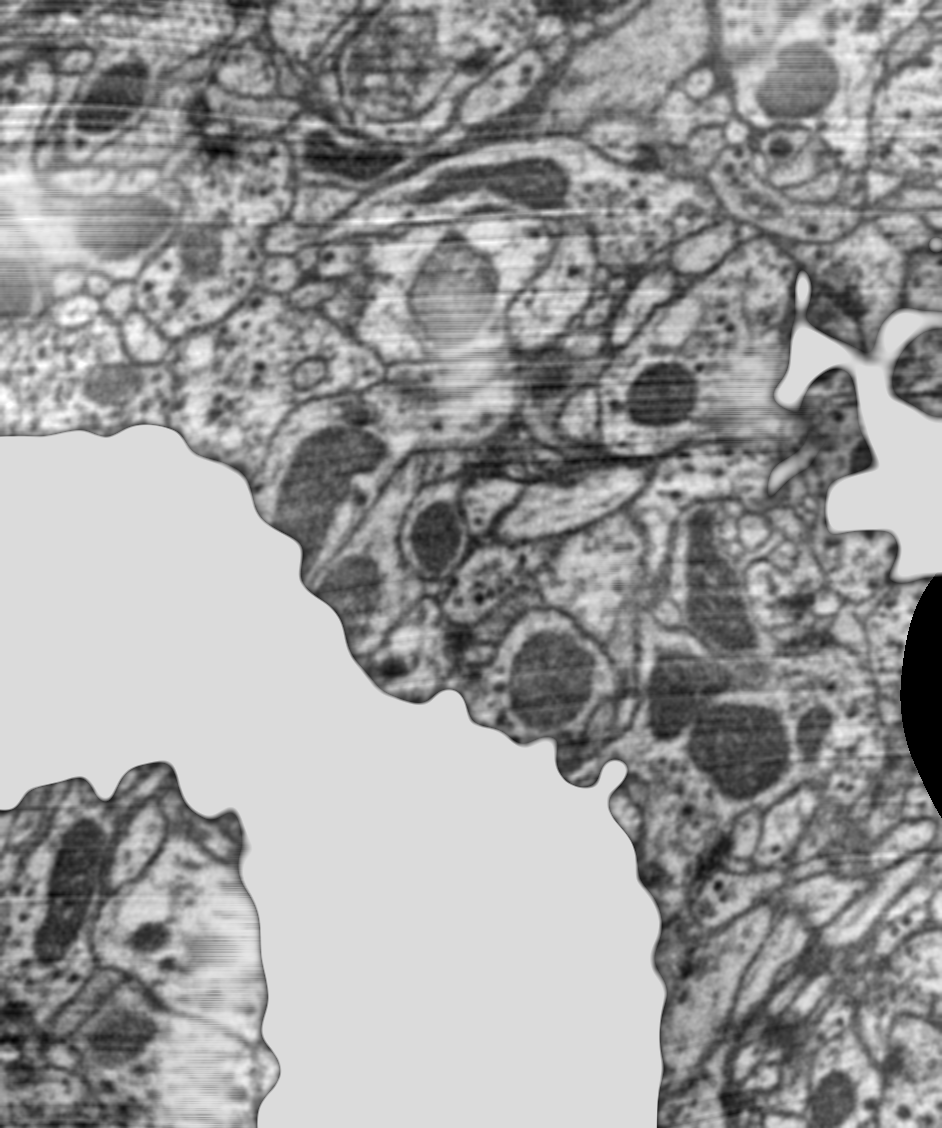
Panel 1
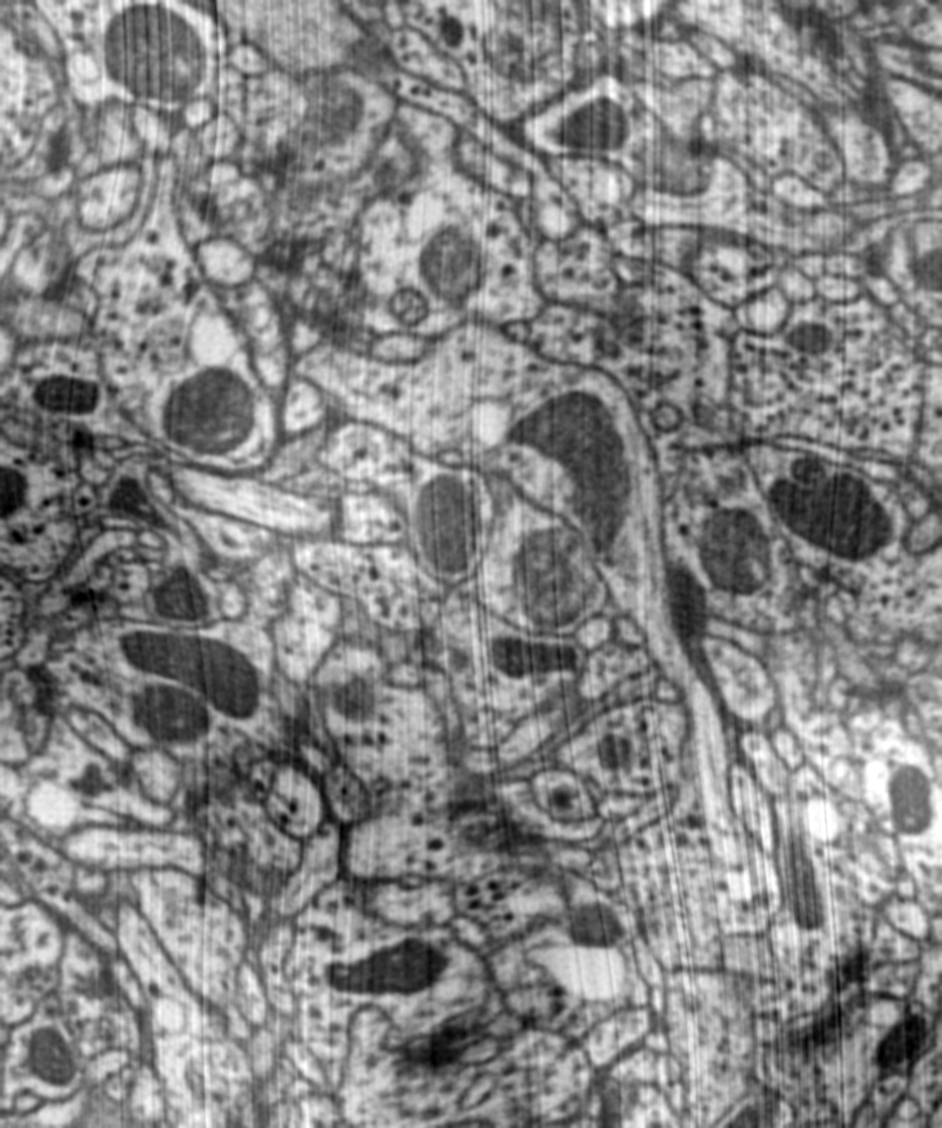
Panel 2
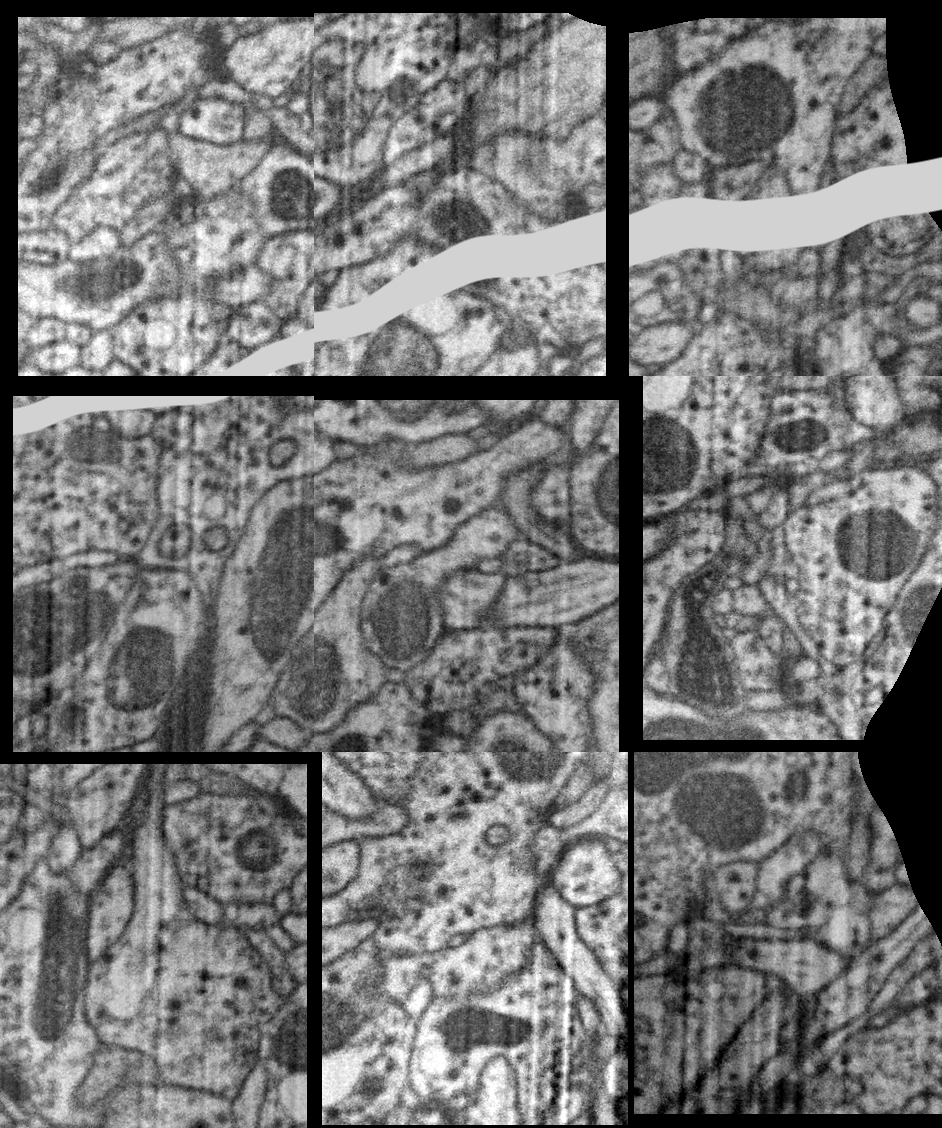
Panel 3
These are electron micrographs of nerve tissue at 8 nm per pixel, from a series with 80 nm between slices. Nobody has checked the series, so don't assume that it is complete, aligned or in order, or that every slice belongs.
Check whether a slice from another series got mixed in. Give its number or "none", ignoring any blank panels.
none

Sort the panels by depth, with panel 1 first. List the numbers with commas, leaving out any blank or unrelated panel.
1, 3, 2

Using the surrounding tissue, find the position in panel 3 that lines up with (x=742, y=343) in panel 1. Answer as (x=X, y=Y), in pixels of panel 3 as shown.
(x=730, y=406)

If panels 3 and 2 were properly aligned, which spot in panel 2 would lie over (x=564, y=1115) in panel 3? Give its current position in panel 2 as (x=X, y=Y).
(x=297, y=1055)

